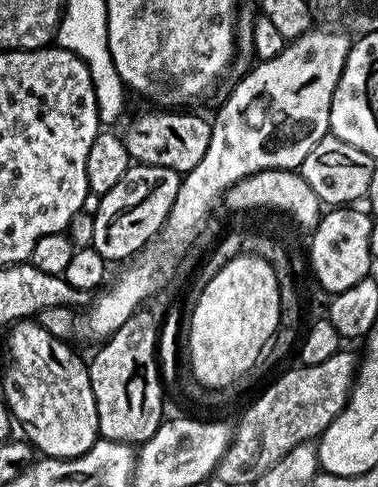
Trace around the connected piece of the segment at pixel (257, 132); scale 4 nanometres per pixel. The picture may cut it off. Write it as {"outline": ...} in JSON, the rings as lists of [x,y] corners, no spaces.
{"outline":[[[338,29],[305,31],[296,39],[290,40],[281,49],[281,53],[277,53],[277,57],[256,62],[240,78],[244,79],[228,93],[227,100],[220,105],[219,112],[216,113],[215,119],[213,118],[212,136],[209,137],[204,157],[180,178],[173,209],[169,209],[163,228],[124,266],[128,267],[115,280],[112,278],[92,298],[85,311],[87,316],[84,319],[82,316],[81,331],[91,339],[99,339],[98,341],[106,341],[113,333],[117,333],[117,329],[121,329],[121,325],[125,325],[125,321],[129,321],[129,317],[133,317],[135,312],[146,304],[143,302],[150,295],[157,294],[167,281],[174,277],[187,245],[202,229],[207,214],[215,207],[215,202],[218,204],[234,183],[258,171],[293,171],[302,168],[305,157],[309,157],[309,149],[313,149],[313,145],[317,145],[317,141],[321,141],[331,130],[329,109],[333,105],[333,93],[337,89],[337,81],[351,51],[351,44],[352,40]]]}

